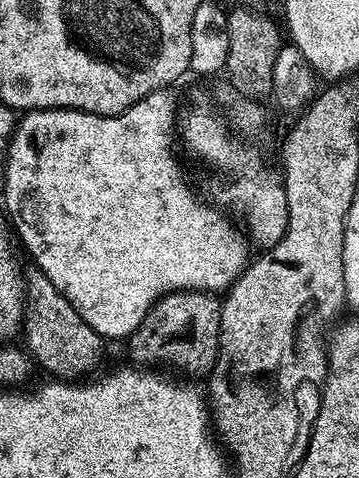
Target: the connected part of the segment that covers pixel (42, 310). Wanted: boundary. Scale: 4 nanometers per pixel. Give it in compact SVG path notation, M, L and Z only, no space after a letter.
M37 265L23 269L23 327L25 347L34 362L56 378L78 378L98 360L102 352L103 337L78 314L75 308L52 284Z

